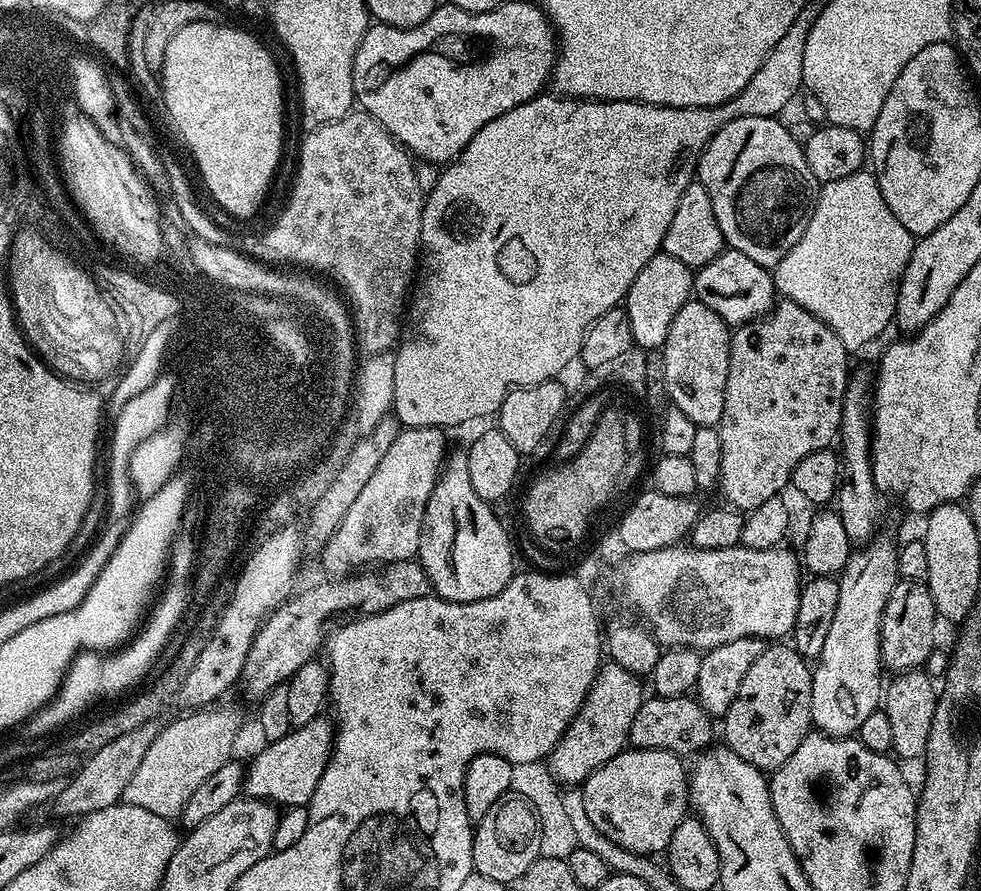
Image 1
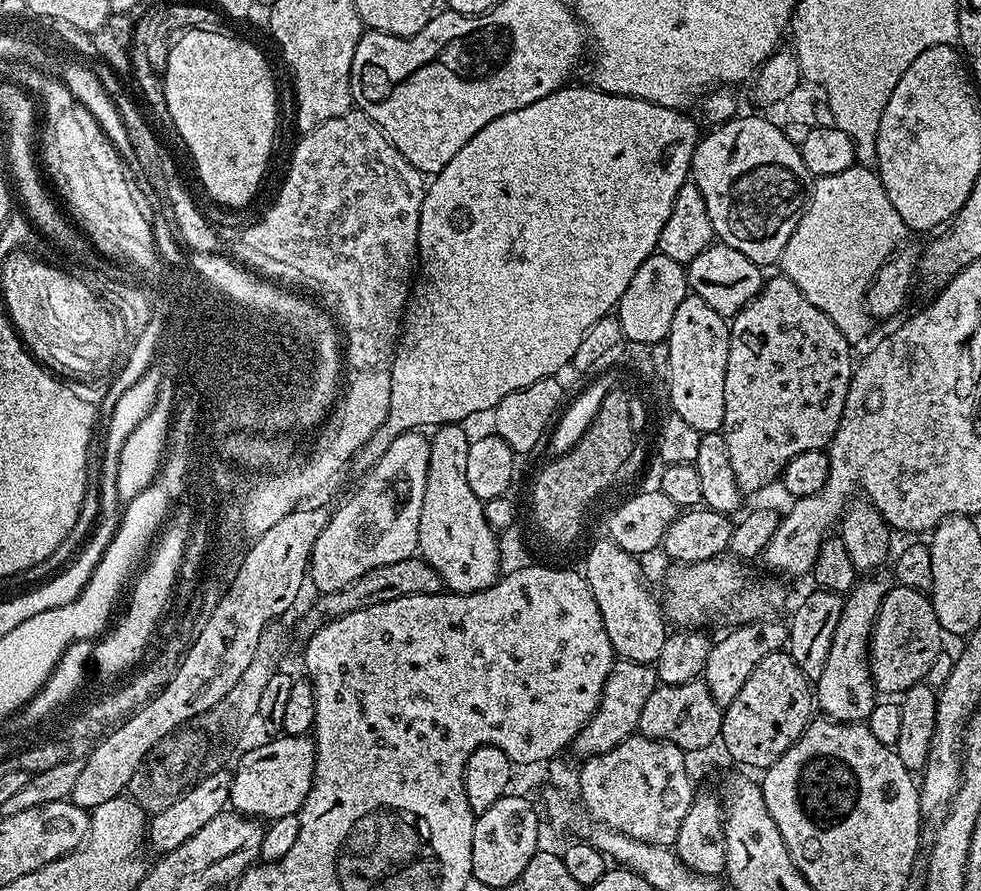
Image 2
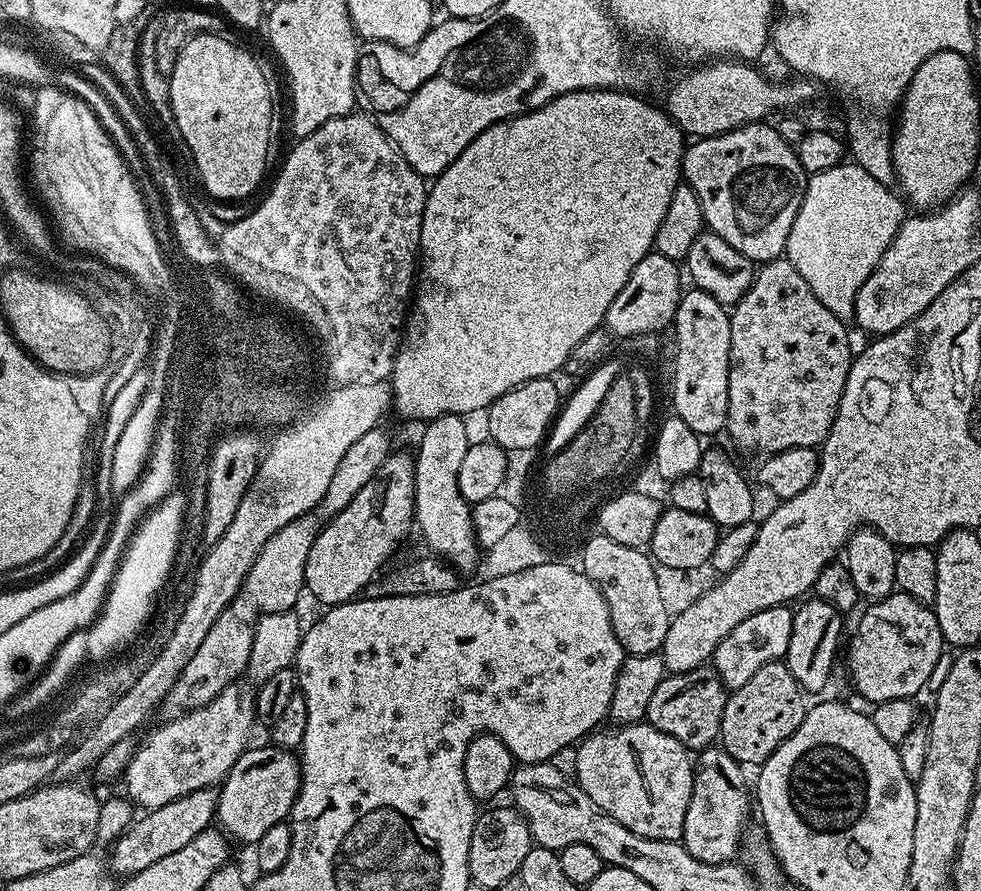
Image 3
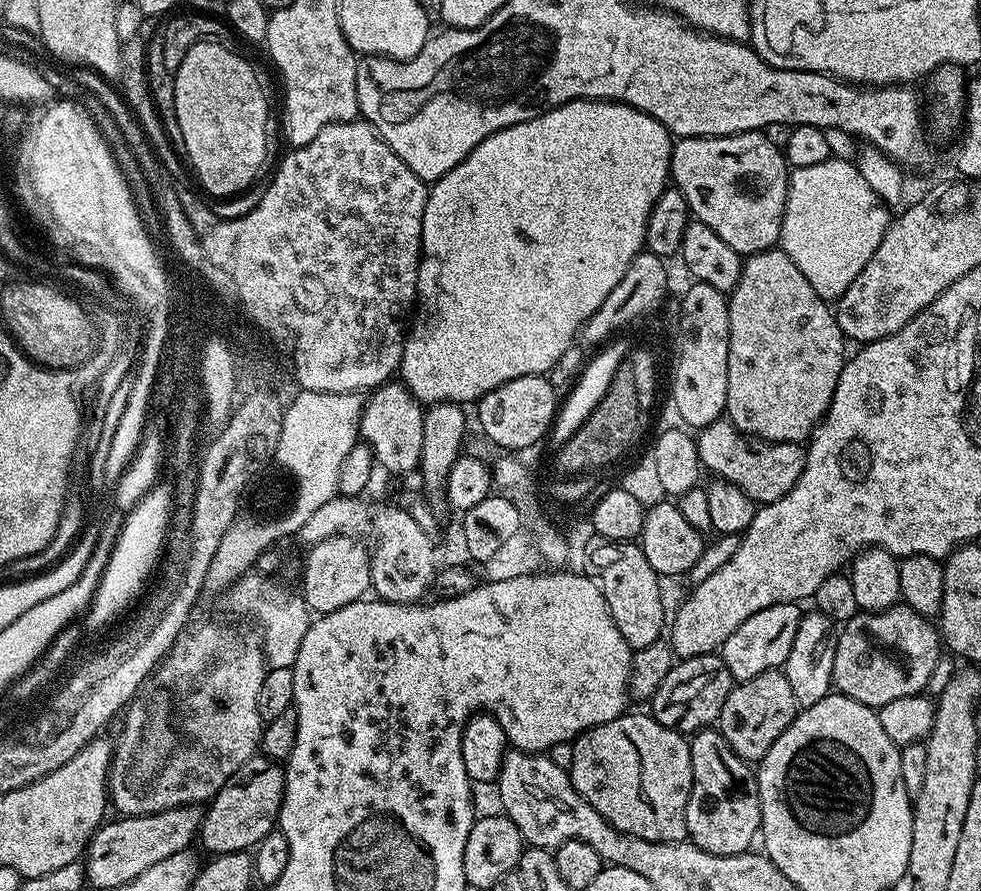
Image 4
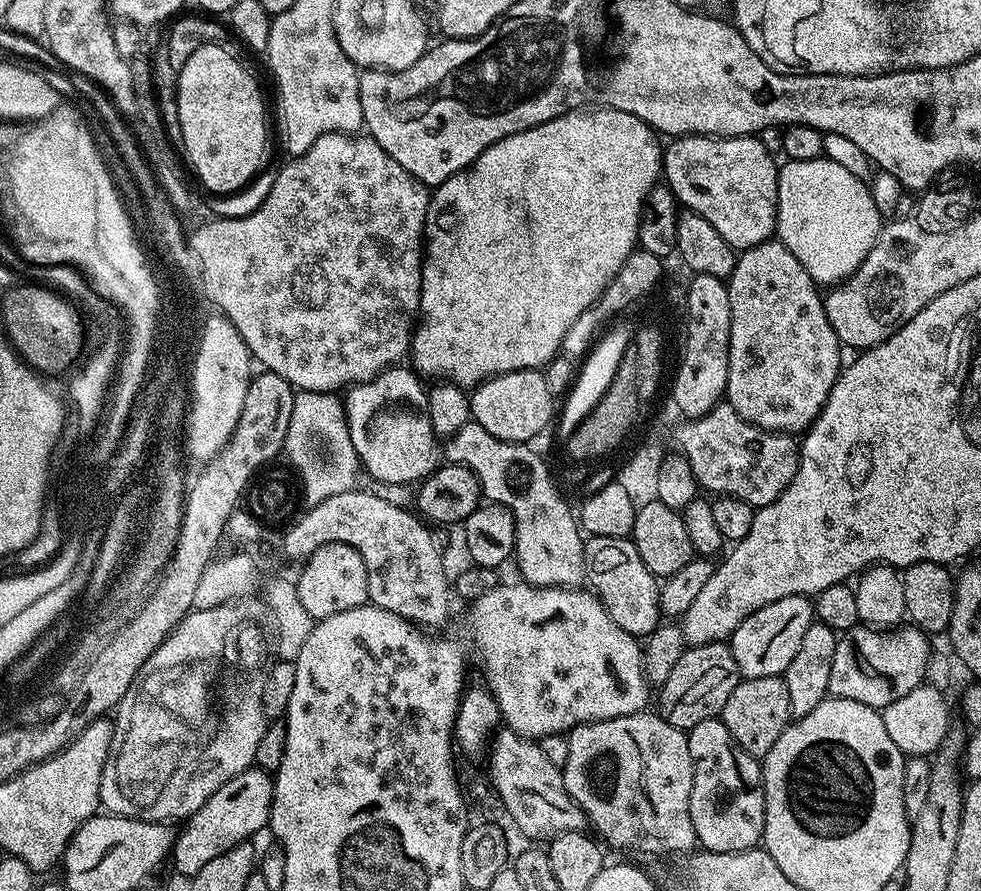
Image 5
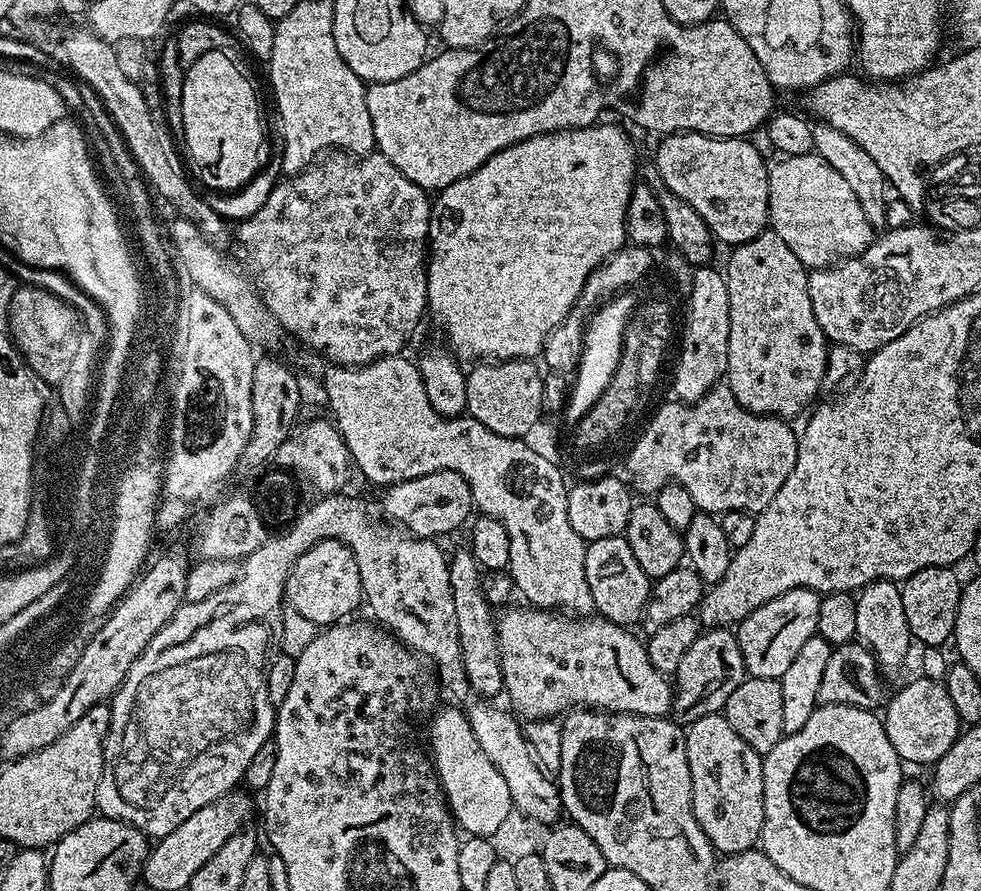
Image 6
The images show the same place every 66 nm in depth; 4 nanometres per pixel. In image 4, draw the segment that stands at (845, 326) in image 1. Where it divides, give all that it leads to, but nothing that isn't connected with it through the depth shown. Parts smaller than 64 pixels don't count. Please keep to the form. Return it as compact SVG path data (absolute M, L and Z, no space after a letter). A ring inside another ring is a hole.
M833 158L818 166L792 168L778 247L823 300L835 302L878 250L890 223L888 212L889 205L870 188L851 159Z

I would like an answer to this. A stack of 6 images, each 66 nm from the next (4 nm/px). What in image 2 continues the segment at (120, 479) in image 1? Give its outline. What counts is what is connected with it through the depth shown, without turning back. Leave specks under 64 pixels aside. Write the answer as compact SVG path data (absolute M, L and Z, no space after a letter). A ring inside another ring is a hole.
M151 366L141 376L140 380L136 381L128 390L124 390L116 406L114 406L112 411L109 411L108 426L106 431L104 431L106 452L104 466L101 470L101 500L99 501L96 523L79 554L64 569L44 582L48 588L48 592L44 592L44 600L56 600L56 606L64 606L81 593L86 586L86 582L89 581L91 574L94 572L95 566L103 563L106 546L110 544L114 534L117 533L123 512L122 501L118 498L117 490L119 455L122 454L122 448L126 444L126 440L134 432L134 427L138 426L143 418L146 418L146 414L149 413L149 410L153 408L160 398L160 388L156 384L162 383L164 376L157 368L156 366Z

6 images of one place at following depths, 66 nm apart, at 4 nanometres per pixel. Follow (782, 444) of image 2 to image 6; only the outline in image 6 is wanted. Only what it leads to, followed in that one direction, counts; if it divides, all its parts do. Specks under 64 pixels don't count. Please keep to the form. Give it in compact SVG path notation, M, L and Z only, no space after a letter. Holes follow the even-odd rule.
M765 230L745 244L737 244L731 249L728 256L728 268L724 272L726 278L726 290L730 290L730 354L728 355L728 370L726 373L726 383L734 394L734 398L748 412L755 412L757 416L779 416L781 418L793 418L816 395L820 392L820 387L825 387L828 375L828 353L830 351L830 341L824 337L822 326L818 326L818 318L814 318L814 306L810 306L810 290L808 289L809 269L805 268L798 258L794 258L794 250L778 238L778 234L771 230Z

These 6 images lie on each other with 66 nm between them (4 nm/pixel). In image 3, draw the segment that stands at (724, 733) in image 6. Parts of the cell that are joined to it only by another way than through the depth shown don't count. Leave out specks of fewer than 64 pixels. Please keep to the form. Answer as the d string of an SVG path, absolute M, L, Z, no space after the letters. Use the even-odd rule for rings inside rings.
M709 746L699 756L692 773L692 793L690 806L686 806L682 843L687 852L698 858L698 862L726 864L737 859L742 846L740 835L748 820L750 788L744 785L741 764L723 747Z

